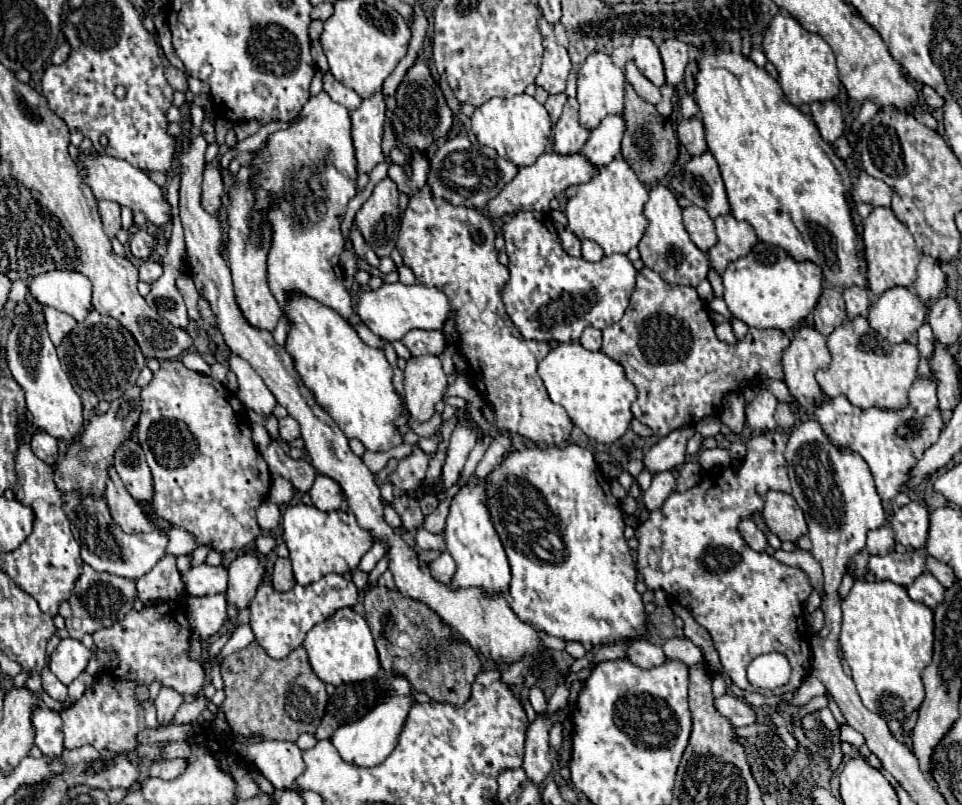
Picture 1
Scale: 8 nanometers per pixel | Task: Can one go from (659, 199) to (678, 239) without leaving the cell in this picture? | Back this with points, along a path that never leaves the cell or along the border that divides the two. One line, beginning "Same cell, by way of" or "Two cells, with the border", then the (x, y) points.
Same cell, by way of (663, 221), (672, 236)

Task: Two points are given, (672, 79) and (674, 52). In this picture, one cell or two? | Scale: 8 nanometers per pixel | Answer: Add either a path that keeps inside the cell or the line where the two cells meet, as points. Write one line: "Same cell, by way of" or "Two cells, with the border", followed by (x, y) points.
Same cell, by way of (676, 66)

